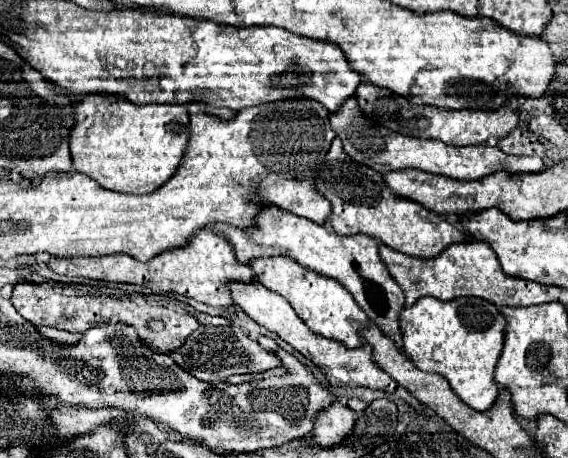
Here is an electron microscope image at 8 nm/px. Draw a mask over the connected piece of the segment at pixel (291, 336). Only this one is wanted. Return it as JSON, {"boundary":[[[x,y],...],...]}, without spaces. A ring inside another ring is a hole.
{"boundary":[[[232,282],[228,286],[228,290],[232,290],[232,300],[236,306],[240,306],[254,322],[258,322],[260,326],[268,328],[270,332],[276,332],[284,342],[288,342],[292,348],[296,348],[300,354],[304,354],[306,358],[310,358],[320,370],[322,374],[328,378],[328,382],[332,386],[366,386],[366,388],[378,388],[384,392],[390,392],[396,398],[406,400],[412,408],[422,408],[422,404],[402,386],[398,386],[386,372],[382,372],[374,360],[372,360],[372,348],[370,344],[360,344],[358,348],[346,348],[340,342],[322,338],[320,334],[314,334],[294,312],[294,308],[290,306],[288,300],[284,300],[280,294],[264,288],[262,284],[254,282],[254,284],[242,284],[242,282]]]}

